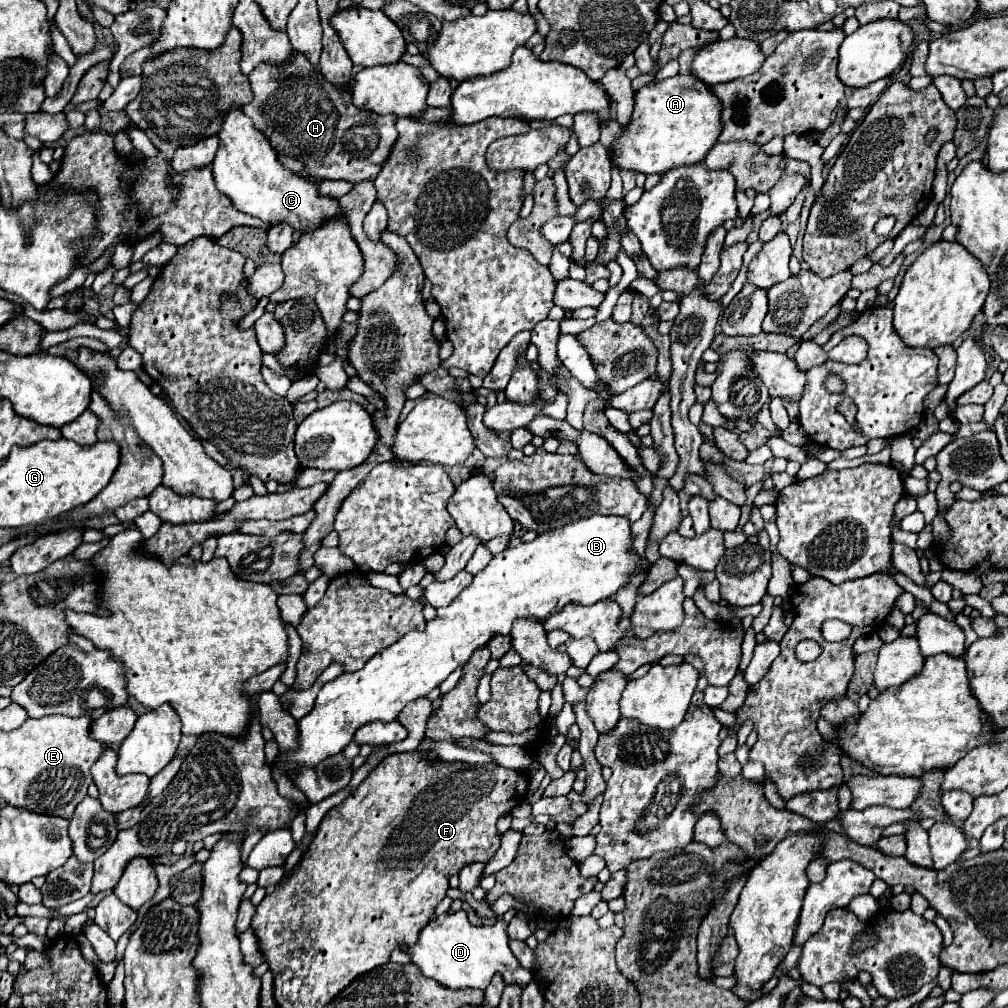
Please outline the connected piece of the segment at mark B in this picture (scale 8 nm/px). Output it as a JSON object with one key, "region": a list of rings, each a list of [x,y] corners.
{"region":[[[591,515],[541,533],[531,543],[519,543],[515,549],[509,547],[497,553],[453,605],[437,609],[437,617],[427,623],[425,631],[407,633],[391,647],[375,653],[363,669],[343,673],[325,683],[311,713],[297,719],[297,749],[279,753],[271,767],[281,775],[289,775],[303,765],[319,765],[327,757],[341,753],[361,725],[397,719],[409,701],[425,697],[449,673],[465,665],[473,649],[485,645],[497,633],[507,635],[513,619],[531,617],[545,621],[571,601],[595,605],[611,599],[633,575],[639,571],[647,573],[649,567],[647,557],[633,551],[631,523],[617,515]]]}

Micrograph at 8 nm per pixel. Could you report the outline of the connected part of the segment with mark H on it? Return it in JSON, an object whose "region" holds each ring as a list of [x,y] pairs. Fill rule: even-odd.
{"region":[[[261,63],[253,73],[249,75],[253,99],[243,105],[243,113],[251,117],[253,125],[267,137],[271,147],[287,155],[301,165],[307,167],[309,177],[313,179],[347,179],[351,183],[377,177],[385,157],[389,155],[389,145],[393,145],[393,139],[397,139],[395,121],[393,115],[377,115],[369,109],[359,109],[353,105],[351,97],[351,85],[333,85],[323,77],[321,71],[313,71],[313,75],[293,75],[293,69],[287,67],[283,73],[277,71],[275,63]]]}

